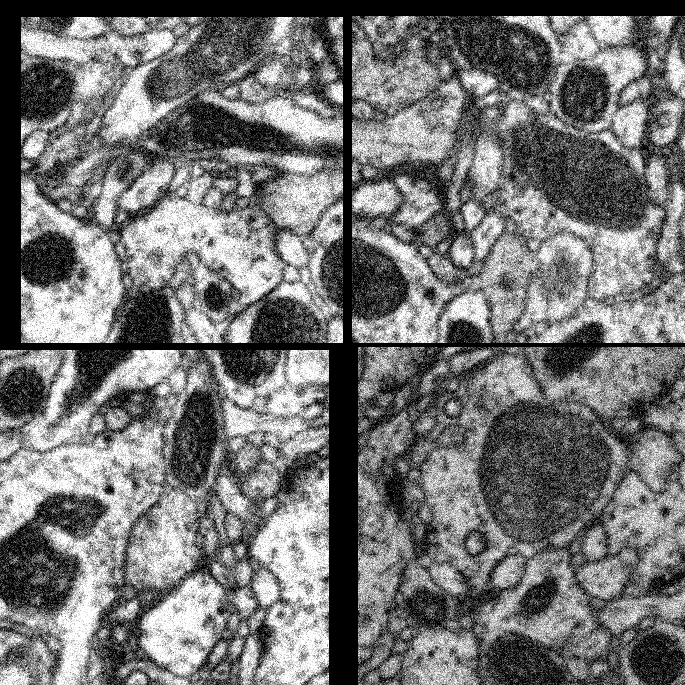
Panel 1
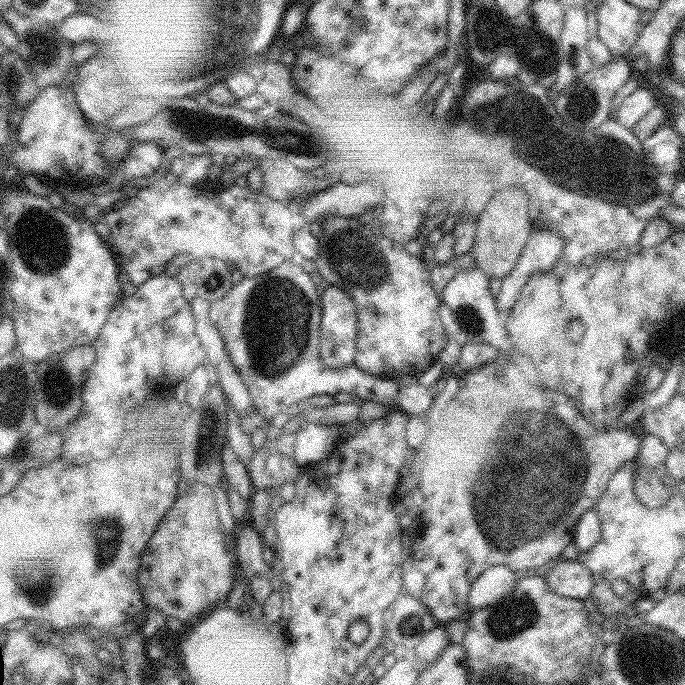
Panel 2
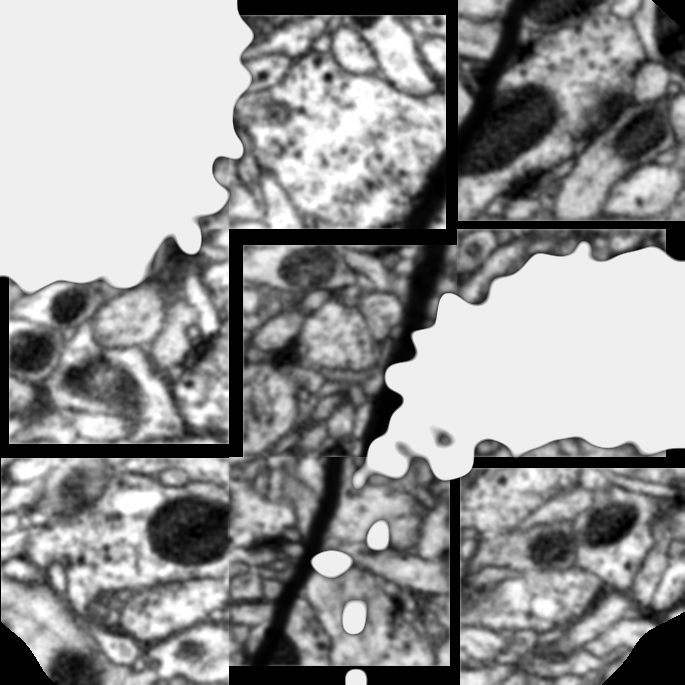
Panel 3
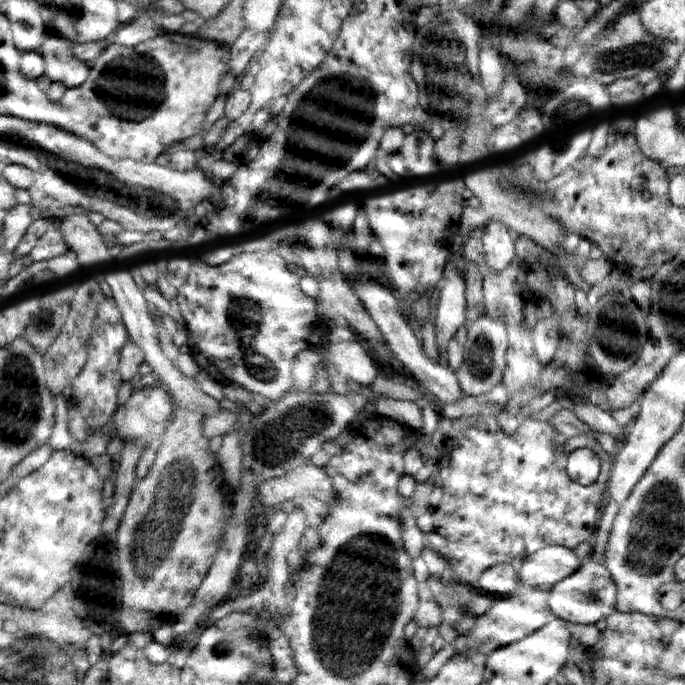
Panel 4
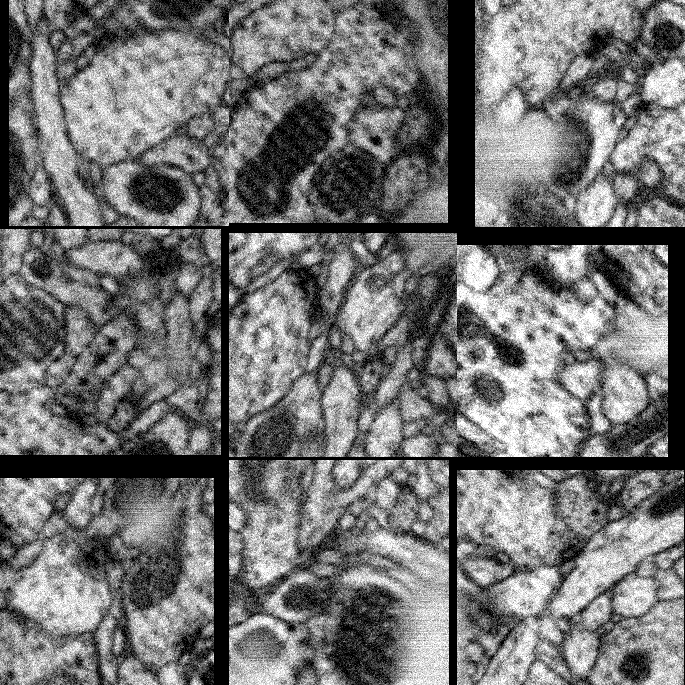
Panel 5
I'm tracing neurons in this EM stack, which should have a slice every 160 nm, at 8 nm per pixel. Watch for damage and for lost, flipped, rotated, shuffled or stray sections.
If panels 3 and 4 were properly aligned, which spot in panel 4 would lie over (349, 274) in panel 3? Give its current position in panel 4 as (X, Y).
(452, 380)

